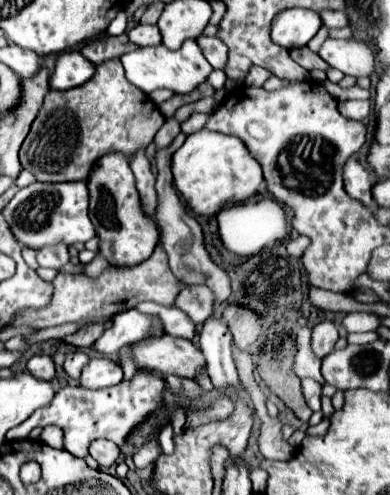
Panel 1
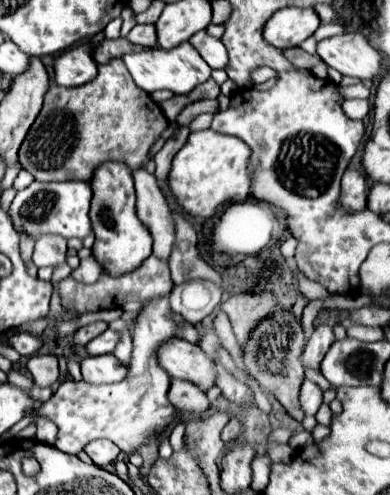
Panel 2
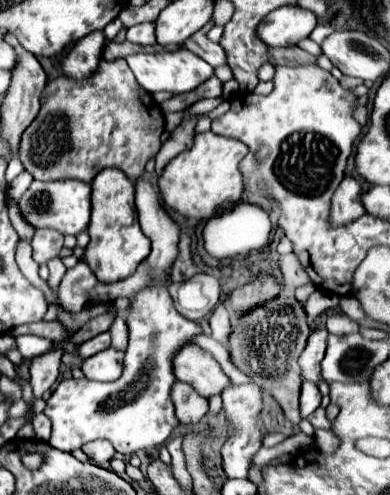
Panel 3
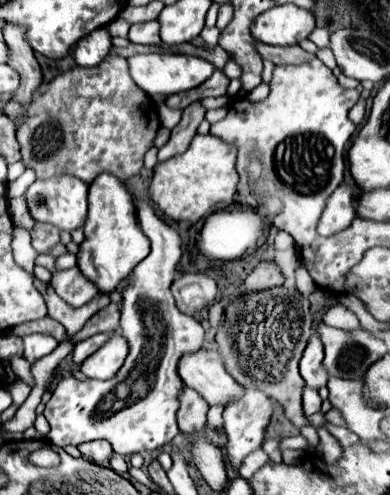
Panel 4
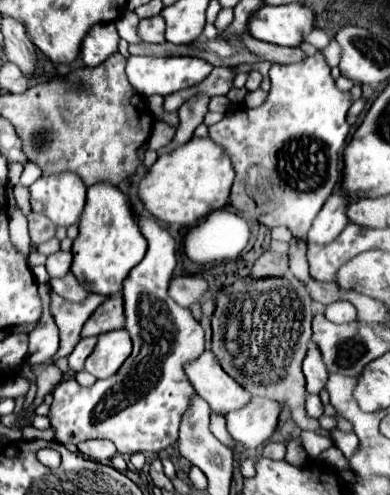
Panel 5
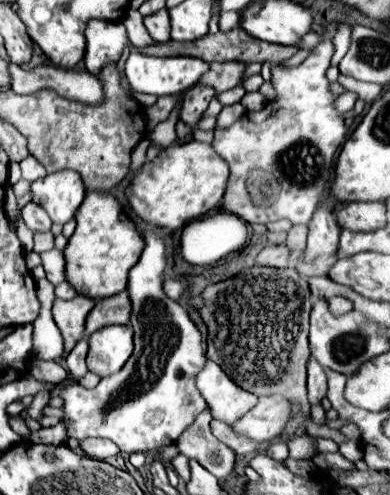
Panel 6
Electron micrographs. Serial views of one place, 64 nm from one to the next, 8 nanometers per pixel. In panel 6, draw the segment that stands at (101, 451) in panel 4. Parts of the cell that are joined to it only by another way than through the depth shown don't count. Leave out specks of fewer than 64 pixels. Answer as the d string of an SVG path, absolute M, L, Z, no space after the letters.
M88 438L88 440L82 440L80 442L80 450L84 454L88 454L90 458L96 458L96 460L106 460L106 458L112 458L112 456L118 456L118 448L116 444L112 444L112 440L104 440L104 438Z

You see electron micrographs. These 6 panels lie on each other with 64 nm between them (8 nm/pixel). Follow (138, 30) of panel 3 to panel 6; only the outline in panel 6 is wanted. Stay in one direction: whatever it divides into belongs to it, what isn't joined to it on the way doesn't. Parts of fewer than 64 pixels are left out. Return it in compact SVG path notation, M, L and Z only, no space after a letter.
M162 8L160 12L152 14L152 16L146 16L144 18L144 26L150 34L150 38L154 42L166 42L170 40L168 32L170 32L170 24L168 24L168 14L166 14L166 8Z

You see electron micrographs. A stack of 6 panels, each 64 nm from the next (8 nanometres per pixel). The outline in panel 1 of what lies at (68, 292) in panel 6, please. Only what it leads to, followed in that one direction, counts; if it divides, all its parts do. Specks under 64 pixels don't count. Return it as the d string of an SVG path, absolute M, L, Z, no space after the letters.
M96 254L94 260L86 266L86 272L84 272L84 274L88 274L88 276L98 276L106 266L108 266L108 260L106 260L102 254Z

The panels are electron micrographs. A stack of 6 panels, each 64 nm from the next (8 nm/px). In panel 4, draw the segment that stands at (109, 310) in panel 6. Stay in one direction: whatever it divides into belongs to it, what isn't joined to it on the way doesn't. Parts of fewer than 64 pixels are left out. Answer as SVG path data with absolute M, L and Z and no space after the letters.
M112 302L110 306L106 306L104 310L100 310L96 316L92 316L92 318L86 322L86 326L84 326L78 334L72 336L72 342L74 342L74 344L76 344L76 342L82 342L82 340L86 340L86 338L90 338L90 336L94 336L94 334L98 334L98 332L108 332L108 334L112 334L112 332L118 330L118 320L120 320L120 310L118 310L118 306Z

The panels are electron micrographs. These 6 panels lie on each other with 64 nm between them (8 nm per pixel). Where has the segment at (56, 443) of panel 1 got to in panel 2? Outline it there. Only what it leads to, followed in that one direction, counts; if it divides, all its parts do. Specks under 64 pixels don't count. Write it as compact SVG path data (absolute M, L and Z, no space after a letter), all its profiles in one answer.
M26 410L26 416L32 416L34 418L34 424L38 426L38 432L36 432L36 440L44 442L44 444L52 444L56 442L56 436L58 436L58 428L54 422L46 420L42 416L36 416L34 410Z

